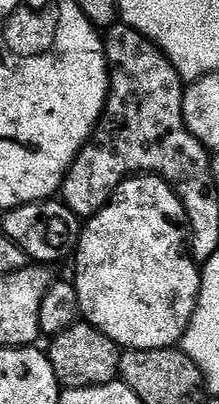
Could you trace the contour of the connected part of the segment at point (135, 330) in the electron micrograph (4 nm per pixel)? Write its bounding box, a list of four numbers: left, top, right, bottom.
[72,178,200,354]

